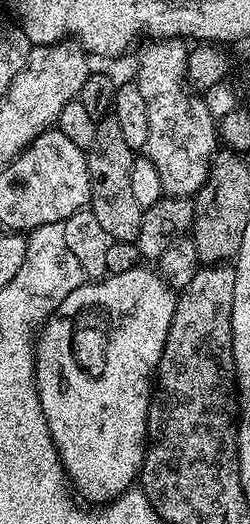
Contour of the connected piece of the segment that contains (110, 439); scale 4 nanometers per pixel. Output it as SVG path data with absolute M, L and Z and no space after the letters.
M138 266L127 270L123 274L114 276L106 275L104 278L86 282L71 290L63 302L49 315L40 329L35 341L35 355L37 357L37 389L39 390L39 402L43 406L43 414L47 418L47 426L51 438L55 442L58 454L61 455L61 462L65 466L66 475L71 477L72 487L76 495L82 501L93 506L108 504L116 496L121 496L134 487L135 481L141 474L141 463L145 457L145 445L149 430L149 402L151 393L155 387L157 367L163 354L163 346L167 342L167 334L171 330L171 318L175 314L177 296L174 289L165 283L161 273L149 266Z

